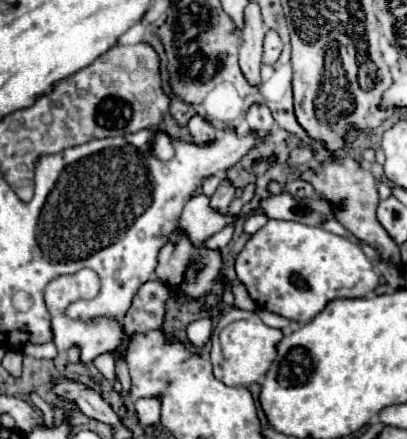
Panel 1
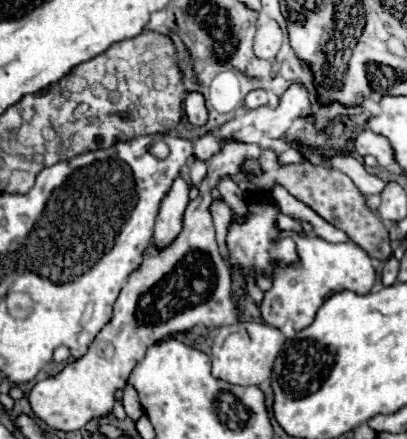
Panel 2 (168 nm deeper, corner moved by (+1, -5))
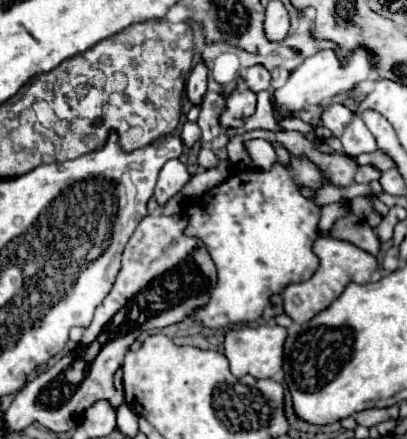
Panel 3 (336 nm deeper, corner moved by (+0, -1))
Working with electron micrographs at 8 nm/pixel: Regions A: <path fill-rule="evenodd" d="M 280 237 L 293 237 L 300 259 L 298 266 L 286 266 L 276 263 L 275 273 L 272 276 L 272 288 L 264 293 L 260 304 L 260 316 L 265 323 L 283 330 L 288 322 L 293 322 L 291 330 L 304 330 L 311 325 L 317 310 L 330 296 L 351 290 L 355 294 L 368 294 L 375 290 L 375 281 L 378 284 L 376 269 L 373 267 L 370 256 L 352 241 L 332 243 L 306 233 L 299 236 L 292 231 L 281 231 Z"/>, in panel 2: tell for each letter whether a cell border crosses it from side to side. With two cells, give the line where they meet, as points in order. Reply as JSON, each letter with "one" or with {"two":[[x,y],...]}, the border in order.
{"A":"one"}

